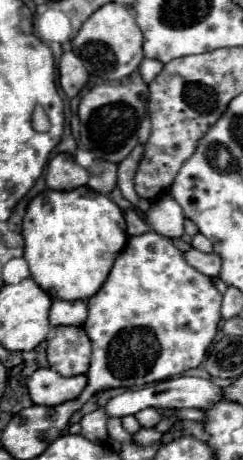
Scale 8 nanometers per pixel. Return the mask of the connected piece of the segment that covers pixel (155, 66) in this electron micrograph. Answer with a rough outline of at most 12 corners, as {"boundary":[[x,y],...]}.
{"boundary":[[145,58],[141,72],[145,82],[151,82],[161,70],[159,60]]}

